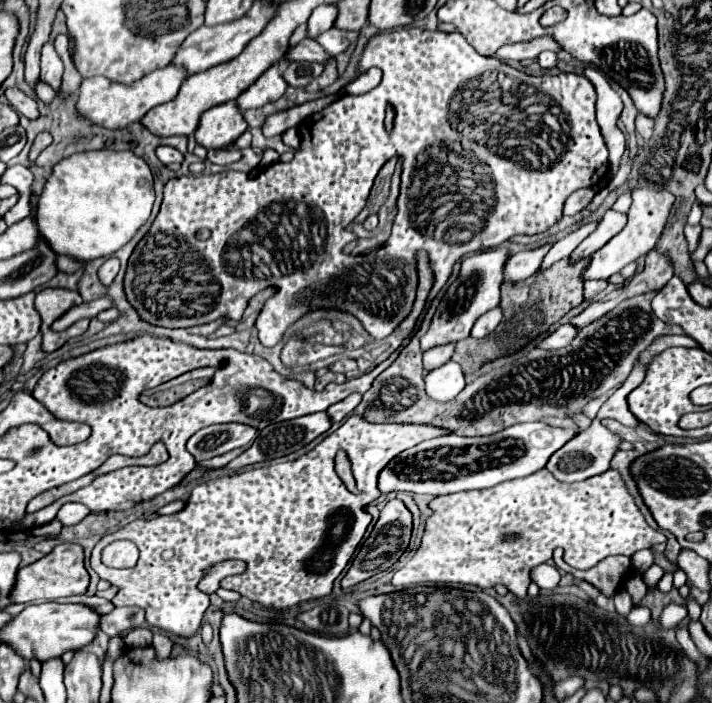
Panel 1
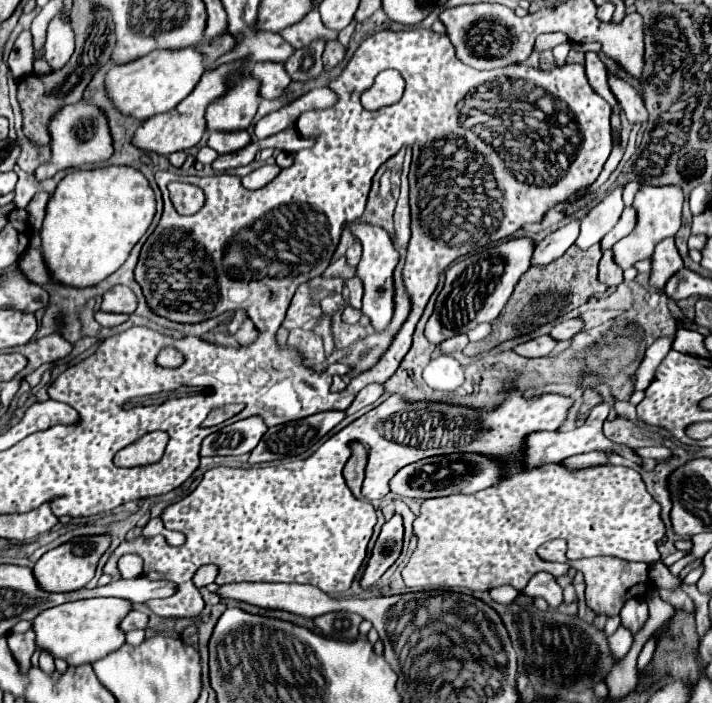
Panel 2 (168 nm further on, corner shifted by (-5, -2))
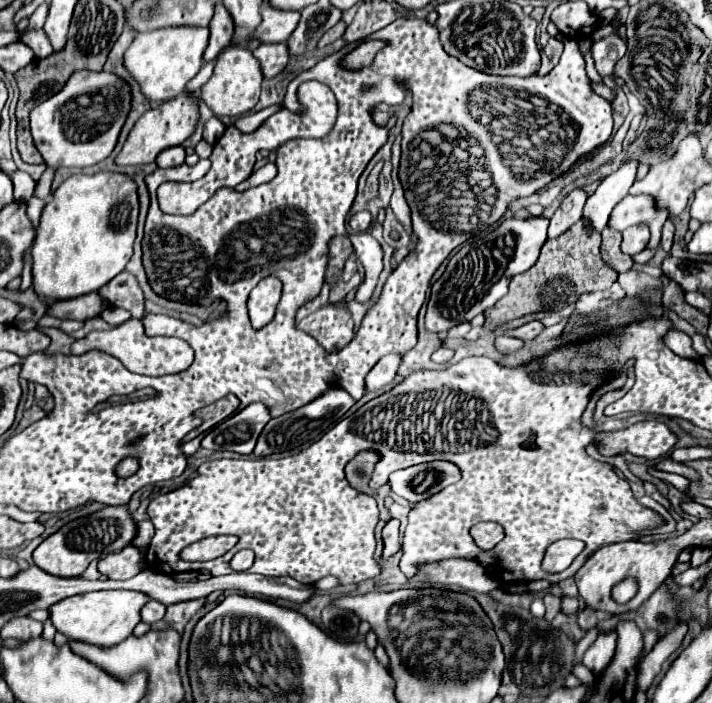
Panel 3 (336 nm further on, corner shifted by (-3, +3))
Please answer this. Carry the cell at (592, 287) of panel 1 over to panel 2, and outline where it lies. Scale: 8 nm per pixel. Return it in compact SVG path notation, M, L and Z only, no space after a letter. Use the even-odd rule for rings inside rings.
M603 250L603 258L599 262L599 282L603 282L609 288L615 288L623 282L623 270L613 262L611 250Z

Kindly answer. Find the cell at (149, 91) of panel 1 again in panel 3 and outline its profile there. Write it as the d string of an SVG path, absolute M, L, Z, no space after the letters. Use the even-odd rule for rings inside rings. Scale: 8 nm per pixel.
M169 27L137 33L125 53L125 67L133 73L141 91L151 101L167 101L185 91L185 85L203 67L203 51L207 47L209 27Z

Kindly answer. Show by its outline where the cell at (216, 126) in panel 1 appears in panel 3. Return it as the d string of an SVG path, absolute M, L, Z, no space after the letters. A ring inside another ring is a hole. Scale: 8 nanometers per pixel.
M231 45L229 49L225 49L225 53L221 53L221 57L217 57L213 75L201 89L201 99L217 117L239 117L249 113L259 101L261 81L261 65L253 57L253 53L249 49L241 49L241 45Z

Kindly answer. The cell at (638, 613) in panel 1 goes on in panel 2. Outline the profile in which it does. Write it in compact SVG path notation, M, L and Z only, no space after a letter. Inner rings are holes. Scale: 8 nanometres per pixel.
M620 625L619 630L609 638L609 649L616 660L623 660L633 644L633 634L624 626Z

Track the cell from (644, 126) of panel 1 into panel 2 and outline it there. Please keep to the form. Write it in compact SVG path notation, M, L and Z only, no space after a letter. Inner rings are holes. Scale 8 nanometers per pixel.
M609 74L609 86L611 86L611 92L615 94L615 98L619 100L627 120L631 124L645 124L647 122L647 110L645 110L645 104L643 104L643 98L639 96L639 92L631 84L619 80L611 74Z

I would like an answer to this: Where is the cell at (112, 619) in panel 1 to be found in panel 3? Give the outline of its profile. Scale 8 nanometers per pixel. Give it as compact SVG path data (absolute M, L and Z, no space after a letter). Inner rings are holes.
M149 601L149 603L141 609L141 619L151 625L151 623L161 621L161 619L165 617L165 611L167 611L167 607L163 607L159 601Z

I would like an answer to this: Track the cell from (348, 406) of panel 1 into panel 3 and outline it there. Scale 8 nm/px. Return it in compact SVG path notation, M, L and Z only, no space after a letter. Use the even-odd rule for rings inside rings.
M401 355L381 357L365 379L367 381L367 391L375 391L375 389L381 389L381 387L389 385L393 381L393 377L397 375L399 363L401 363Z

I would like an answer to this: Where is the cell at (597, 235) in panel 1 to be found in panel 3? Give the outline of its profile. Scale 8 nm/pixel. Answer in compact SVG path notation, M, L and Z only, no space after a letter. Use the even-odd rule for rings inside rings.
M627 195L611 213L609 225L617 231L627 229L631 225L647 223L651 232L648 249L657 248L660 245L661 227L667 221L669 213L665 213L657 201L649 195Z

